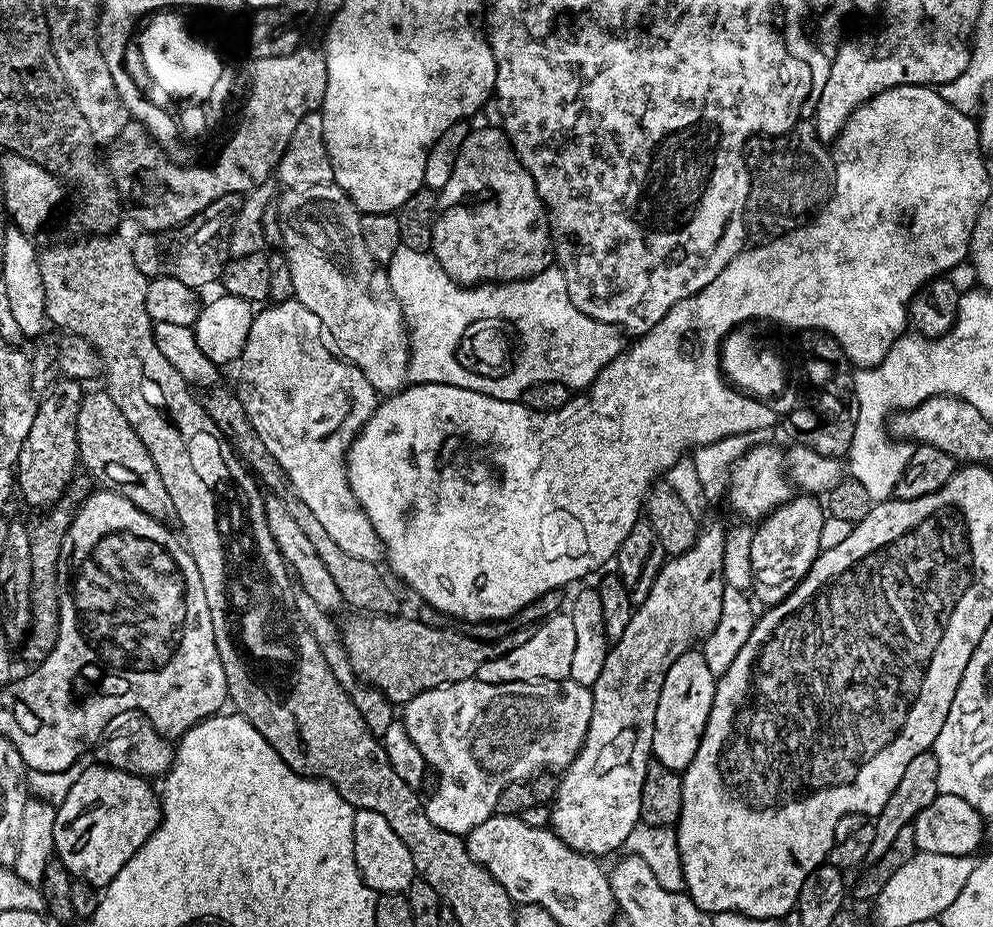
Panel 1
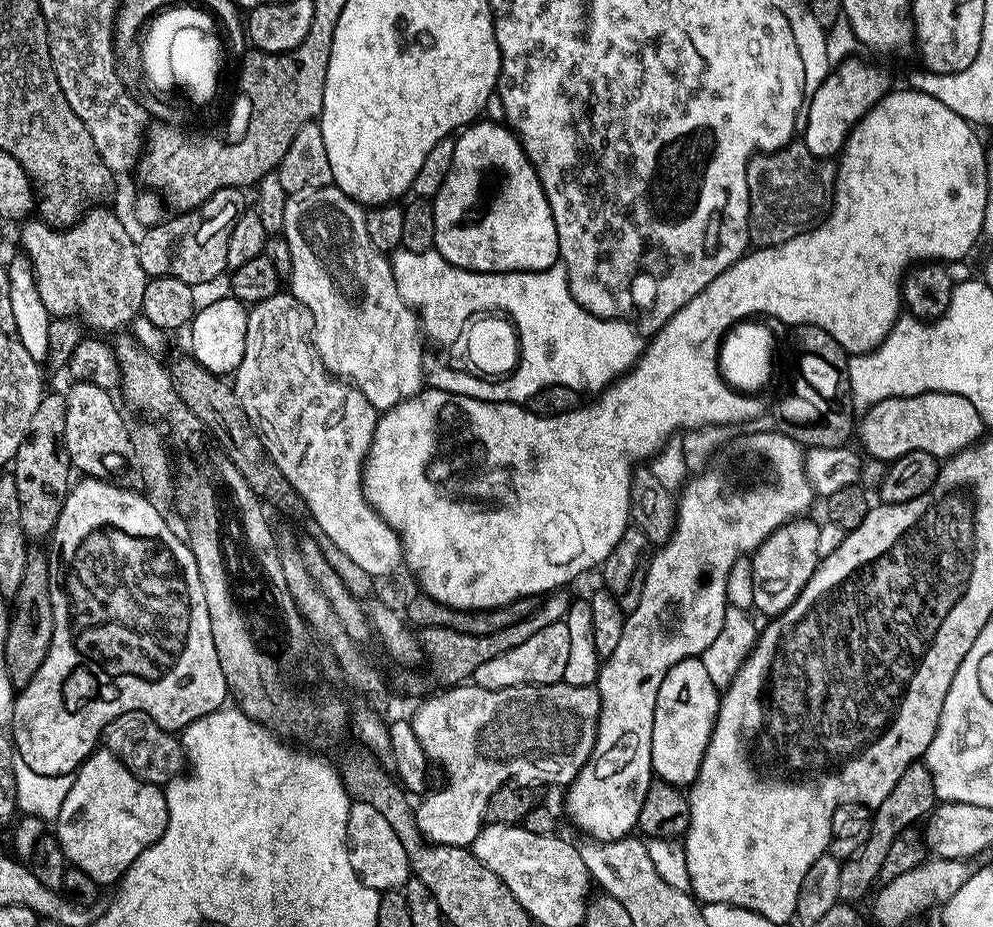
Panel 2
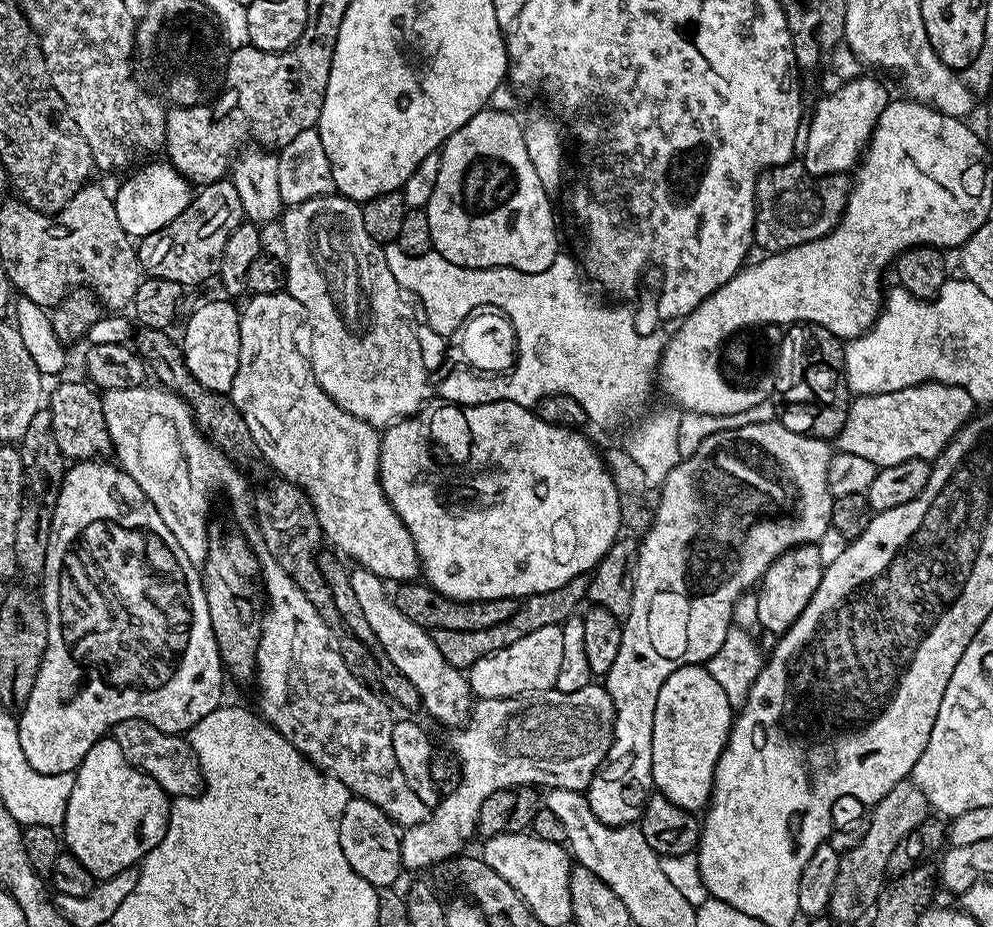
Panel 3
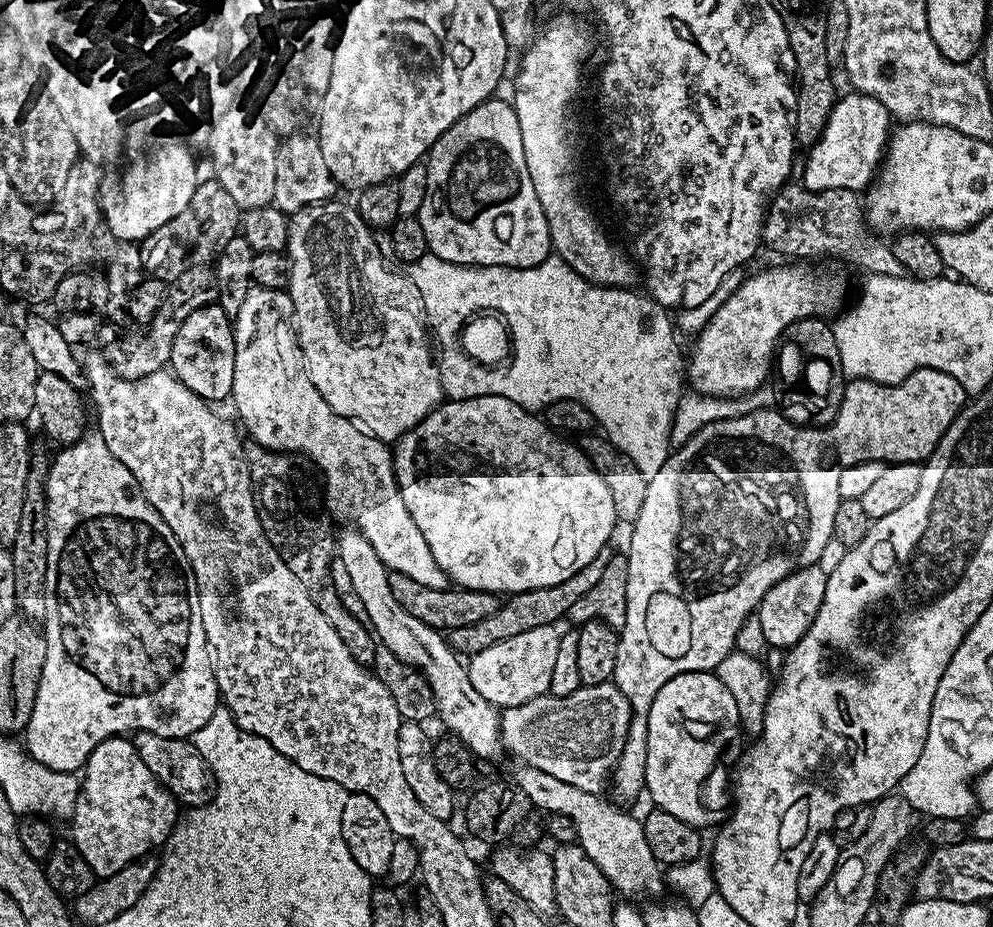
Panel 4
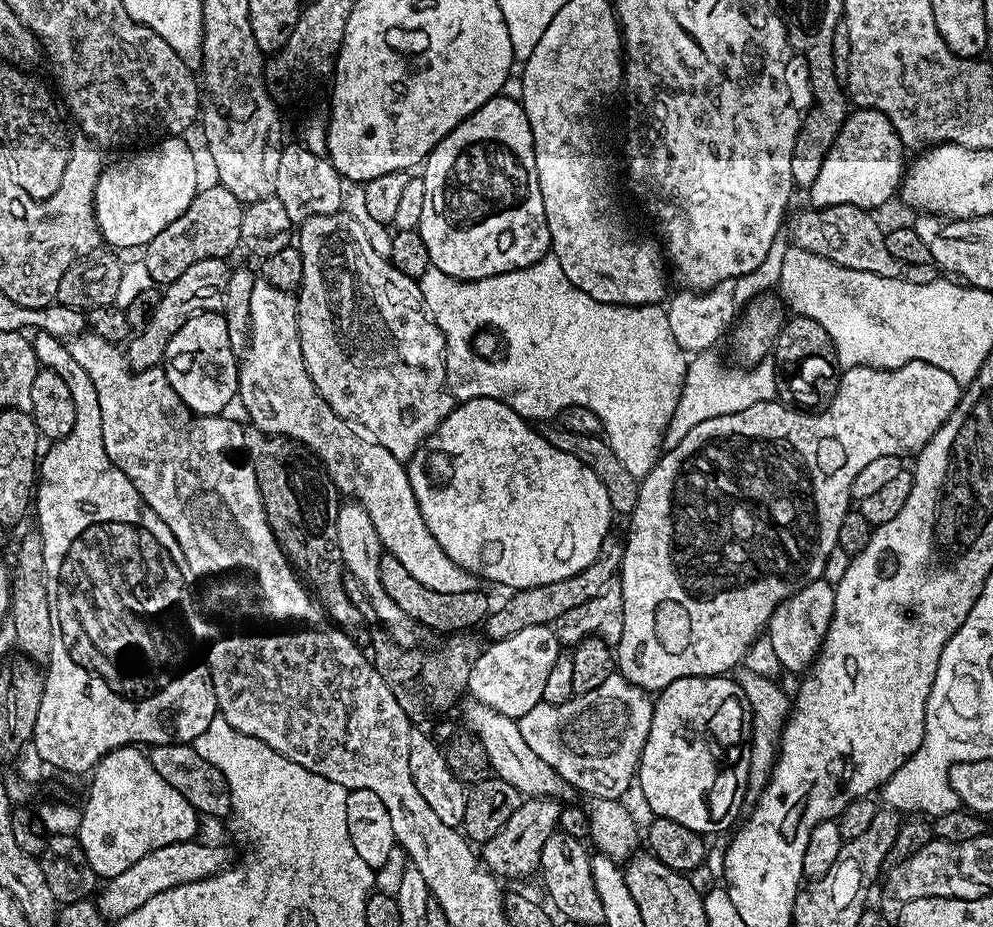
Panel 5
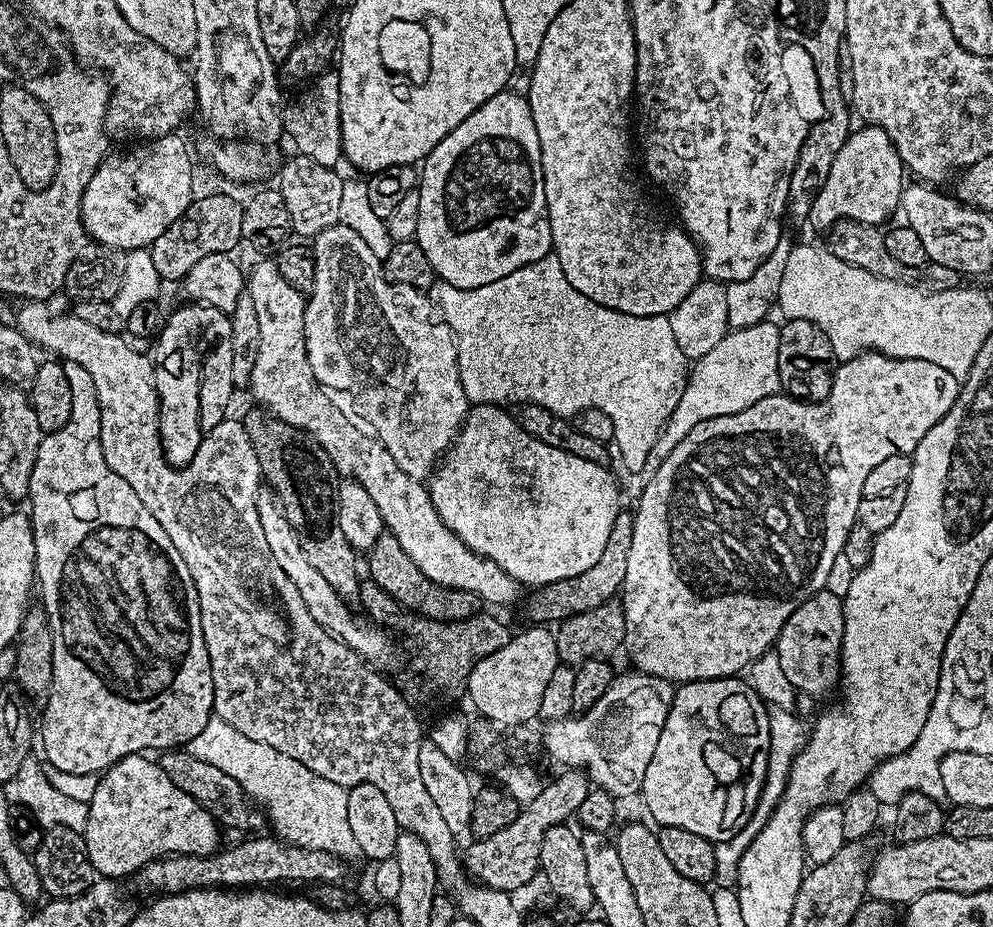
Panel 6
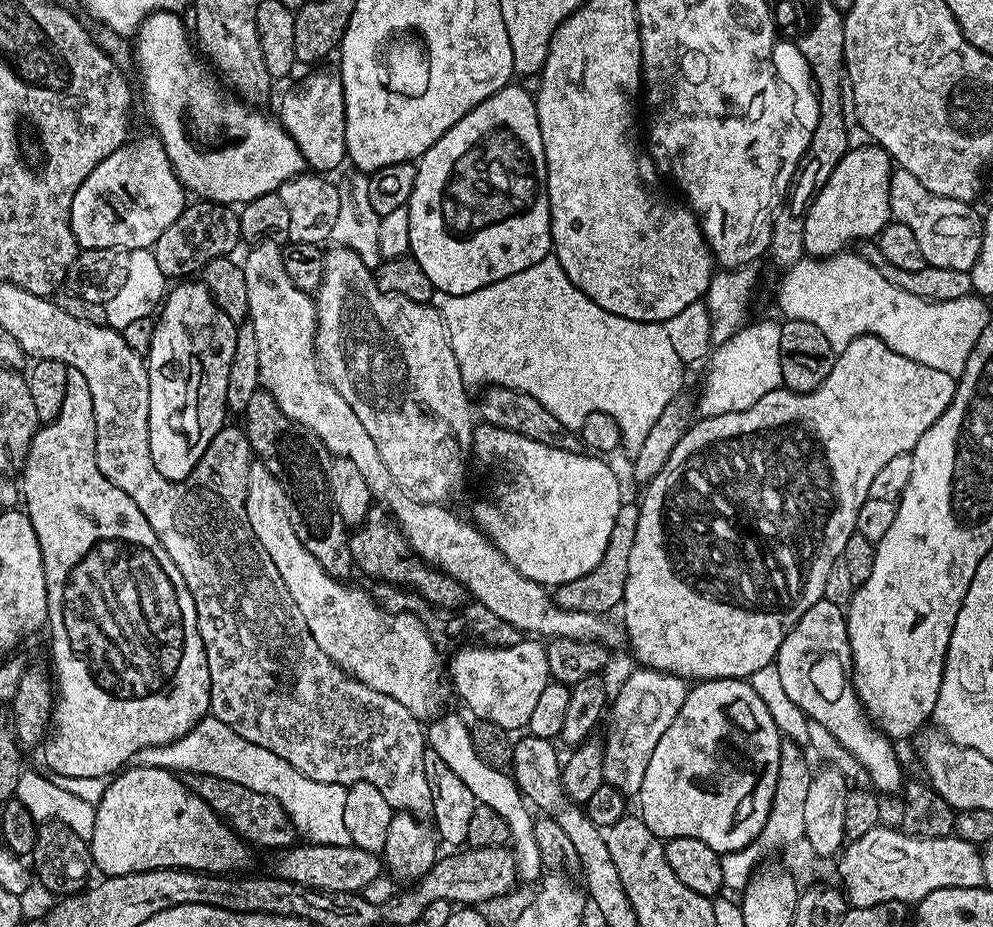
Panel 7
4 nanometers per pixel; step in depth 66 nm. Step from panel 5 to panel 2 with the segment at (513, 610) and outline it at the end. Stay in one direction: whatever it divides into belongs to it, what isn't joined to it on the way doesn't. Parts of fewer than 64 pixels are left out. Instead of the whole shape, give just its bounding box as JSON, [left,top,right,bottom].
[423,590,573,686]

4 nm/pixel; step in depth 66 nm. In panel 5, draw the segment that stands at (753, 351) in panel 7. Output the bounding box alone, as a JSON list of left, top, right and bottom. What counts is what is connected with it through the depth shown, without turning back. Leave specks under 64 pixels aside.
[662,349,780,452]

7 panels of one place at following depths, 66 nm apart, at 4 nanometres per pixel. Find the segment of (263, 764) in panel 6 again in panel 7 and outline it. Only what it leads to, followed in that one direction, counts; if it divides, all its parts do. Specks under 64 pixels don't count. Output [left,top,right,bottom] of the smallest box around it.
[162,716,352,847]

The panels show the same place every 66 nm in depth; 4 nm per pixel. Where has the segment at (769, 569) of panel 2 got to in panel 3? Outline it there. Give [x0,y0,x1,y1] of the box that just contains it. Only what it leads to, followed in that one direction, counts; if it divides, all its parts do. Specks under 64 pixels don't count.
[756,544,825,634]

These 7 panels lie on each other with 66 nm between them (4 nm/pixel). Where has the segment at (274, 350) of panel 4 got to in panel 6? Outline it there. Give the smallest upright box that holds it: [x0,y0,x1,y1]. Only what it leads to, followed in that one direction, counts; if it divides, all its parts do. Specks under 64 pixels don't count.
[246,258,522,605]

